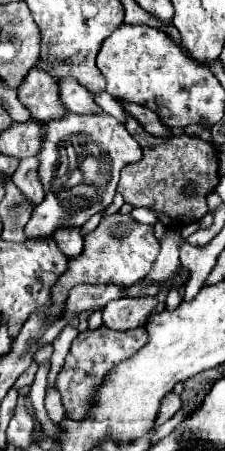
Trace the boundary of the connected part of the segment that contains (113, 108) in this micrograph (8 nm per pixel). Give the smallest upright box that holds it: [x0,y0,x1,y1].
[95,91,125,123]

